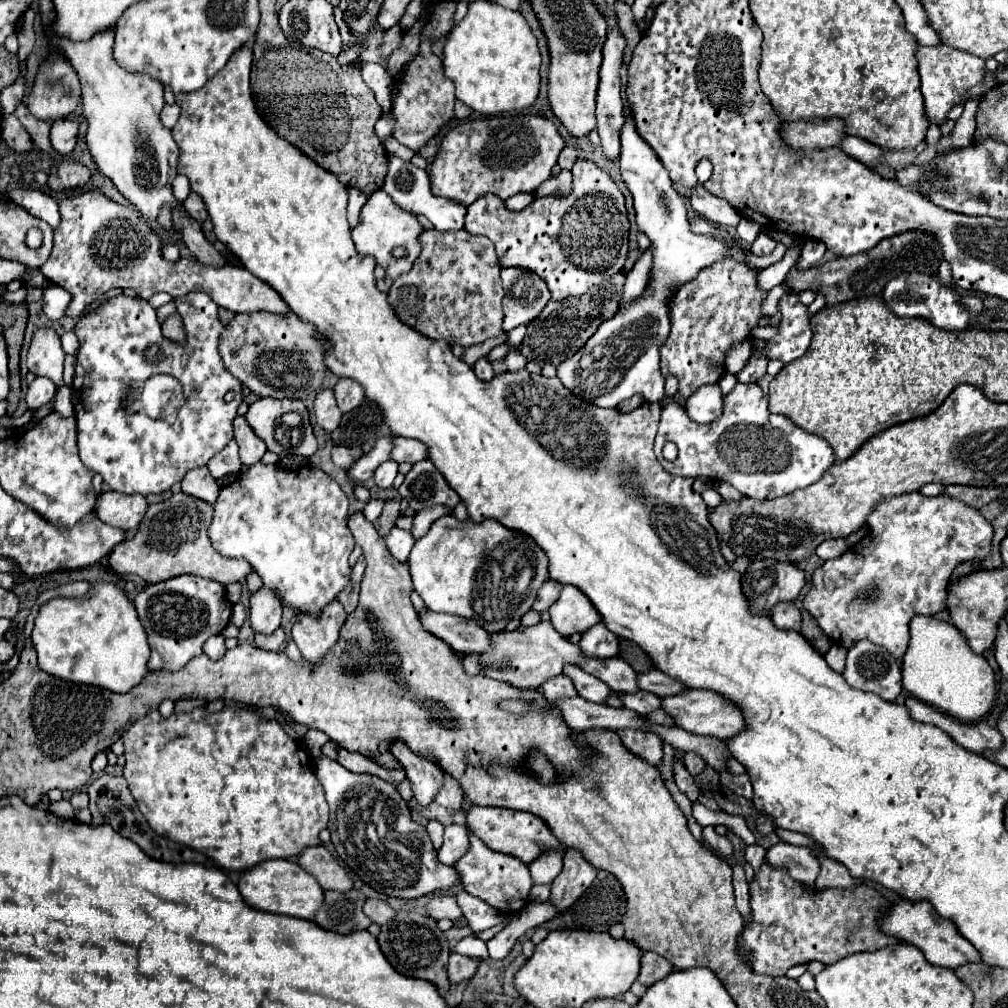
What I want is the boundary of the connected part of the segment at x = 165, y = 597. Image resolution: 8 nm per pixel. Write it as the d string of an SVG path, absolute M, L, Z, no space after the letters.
M182 574L170 580L150 584L136 598L138 618L148 634L150 644L150 660L148 670L176 670L182 668L188 660L202 654L202 644L224 630L230 622L232 604L226 598L226 590L222 584L194 576Z

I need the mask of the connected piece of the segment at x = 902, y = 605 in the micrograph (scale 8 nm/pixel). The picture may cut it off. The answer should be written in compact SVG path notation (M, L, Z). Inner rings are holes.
M918 492L904 494L904 496L894 496L894 498L886 498L886 500L878 502L876 508L872 510L872 514L868 516L868 524L870 524L870 532L856 546L852 546L850 550L846 550L842 556L838 556L834 560L826 560L820 568L814 570L814 574L812 574L812 588L810 588L808 596L804 598L804 608L810 610L810 614L818 620L820 628L836 644L840 644L844 648L852 648L860 640L870 640L870 642L874 642L878 646L884 646L896 658L896 662L902 664L902 656L906 654L906 648L908 648L908 624L910 624L910 620L916 614L936 614L936 612L946 610L946 588L948 588L952 570L956 568L956 564L960 564L964 560L982 560L982 558L986 558L990 554L990 548L992 548L992 526L978 510L974 510L974 508L970 508L966 504L960 504L958 500L950 500L948 496L926 498L926 496L918 494Z

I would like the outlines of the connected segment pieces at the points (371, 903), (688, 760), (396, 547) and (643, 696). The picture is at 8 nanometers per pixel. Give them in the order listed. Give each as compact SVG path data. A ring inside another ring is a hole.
M368 898L366 904L364 904L364 914L378 926L382 924L388 924L392 918L394 918L394 910L384 902L384 900L378 900L378 898Z
M686 752L686 754L684 754L684 766L688 768L688 772L690 772L692 776L696 776L696 774L700 774L700 772L704 770L706 762L700 760L698 754L694 754L694 752Z
M394 526L394 528L388 532L388 536L386 536L386 546L388 546L390 554L392 554L396 560L400 560L400 562L406 562L406 560L408 560L414 542L416 542L416 540L410 536L408 530L400 530L400 528L396 528L396 526Z
M622 692L620 694L620 700L624 702L624 708L628 710L634 710L636 714L640 716L646 716L648 712L654 712L660 708L660 698L656 694L650 694L650 692L634 692L634 694L628 694L628 692Z

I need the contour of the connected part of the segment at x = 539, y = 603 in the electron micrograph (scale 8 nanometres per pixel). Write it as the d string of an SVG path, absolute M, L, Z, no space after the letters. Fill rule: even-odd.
M546 580L542 584L542 588L538 590L538 594L536 594L536 600L532 604L532 610L536 610L536 612L548 610L554 604L554 600L558 598L558 592L560 590L562 590L562 584L558 584L554 580Z

